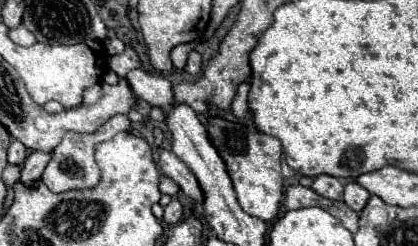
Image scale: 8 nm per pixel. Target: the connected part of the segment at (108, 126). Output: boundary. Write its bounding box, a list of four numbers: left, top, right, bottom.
[42,115,130,193]

